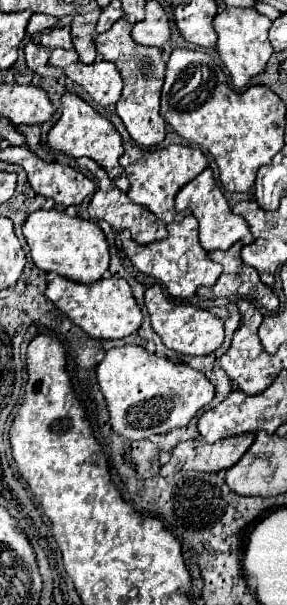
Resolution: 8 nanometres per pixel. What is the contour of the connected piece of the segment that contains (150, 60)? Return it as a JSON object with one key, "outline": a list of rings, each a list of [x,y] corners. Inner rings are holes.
{"outline":[[[122,17],[118,19],[110,31],[100,33],[96,37],[96,51],[102,55],[104,61],[112,61],[124,81],[124,89],[122,89],[122,97],[116,103],[116,113],[120,115],[122,123],[126,125],[130,137],[142,145],[142,147],[154,147],[160,145],[164,141],[164,119],[160,117],[158,109],[160,109],[160,89],[164,83],[164,59],[162,59],[162,49],[158,47],[144,47],[134,43],[134,39],[130,37],[130,23]]]}

